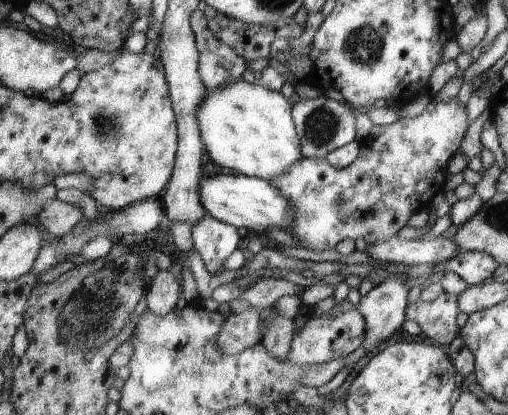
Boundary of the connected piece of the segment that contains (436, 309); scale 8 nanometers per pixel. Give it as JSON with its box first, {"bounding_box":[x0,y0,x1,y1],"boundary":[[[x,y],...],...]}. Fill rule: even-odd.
{"bounding_box":[405,292,460,345],"boundary":[[[443,292],[433,301],[424,302],[420,299],[409,303],[405,319],[415,321],[421,327],[422,333],[435,343],[449,345],[460,331],[456,320],[459,313],[457,296]]]}

